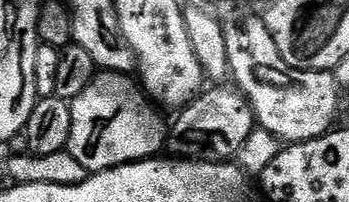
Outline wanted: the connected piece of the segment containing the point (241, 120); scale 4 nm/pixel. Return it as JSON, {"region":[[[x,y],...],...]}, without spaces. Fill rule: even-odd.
{"region":[[[237,88],[210,89],[198,94],[189,105],[177,110],[174,122],[169,122],[166,134],[165,148],[171,149],[171,154],[182,155],[185,149],[199,149],[199,154],[213,154],[218,159],[233,158],[248,139],[248,135],[255,129],[254,113],[245,97]]]}

